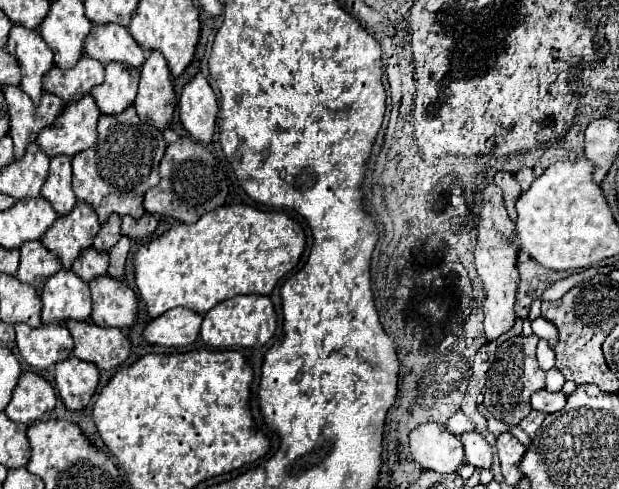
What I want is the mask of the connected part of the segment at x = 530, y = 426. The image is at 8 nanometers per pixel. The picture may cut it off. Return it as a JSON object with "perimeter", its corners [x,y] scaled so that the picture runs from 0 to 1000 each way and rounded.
{"perimeter":[[[858,838],[858,847],[855,847],[851,855],[845,855],[845,863],[842,863],[838,871],[842,871],[842,879],[848,879],[848,883],[855,888],[855,896],[861,896],[861,892],[864,892],[864,883],[868,883],[868,875],[874,871],[877,855],[880,855],[880,847],[877,847],[877,843]]]}

